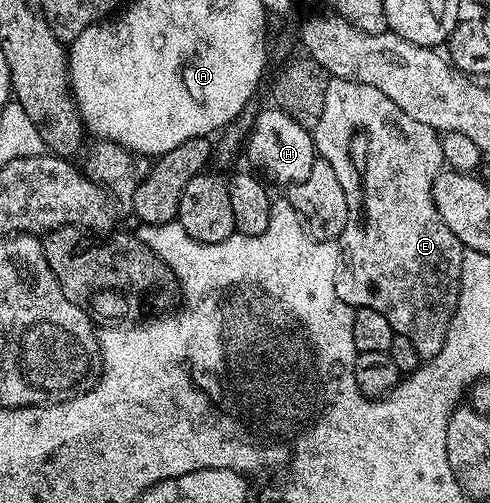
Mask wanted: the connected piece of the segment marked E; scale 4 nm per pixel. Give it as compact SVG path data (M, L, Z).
M336 78L330 79L327 95L323 98L323 115L320 116L319 122L311 131L318 157L326 160L331 166L331 170L335 170L335 178L339 178L339 186L343 186L343 194L347 202L347 224L339 237L344 266L337 269L335 277L335 290L339 294L339 298L343 298L343 302L347 302L354 310L359 308L379 310L379 314L383 314L383 318L387 318L387 322L391 322L394 333L409 339L411 346L415 346L415 350L419 350L422 361L435 358L435 354L439 354L439 350L443 350L443 342L447 338L451 318L457 309L457 299L461 289L463 254L465 253L465 248L459 242L459 238L455 238L455 234L451 234L447 222L443 222L443 218L439 218L439 210L435 206L433 197L433 183L445 164L441 149L441 136L436 128L423 126L423 122L415 122L415 118L411 118L411 114L403 114L403 110L399 110L399 106L395 106L395 102L391 102L391 98L387 98L387 94L375 90L375 86L363 86L363 82Z

